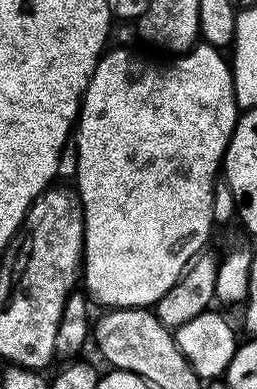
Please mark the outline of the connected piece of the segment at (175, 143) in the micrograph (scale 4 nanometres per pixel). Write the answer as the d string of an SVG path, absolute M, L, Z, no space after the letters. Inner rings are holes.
M204 42L188 52L178 55L170 64L148 64L145 60L132 60L123 49L106 51L98 60L95 70L89 75L89 84L81 98L81 111L75 121L75 144L77 140L77 188L85 214L85 251L83 253L83 284L89 287L88 295L101 304L115 308L149 308L163 300L175 288L190 264L202 255L209 231L215 228L212 214L213 183L223 168L229 139L237 128L239 109L233 93L233 70L228 59L220 51Z

